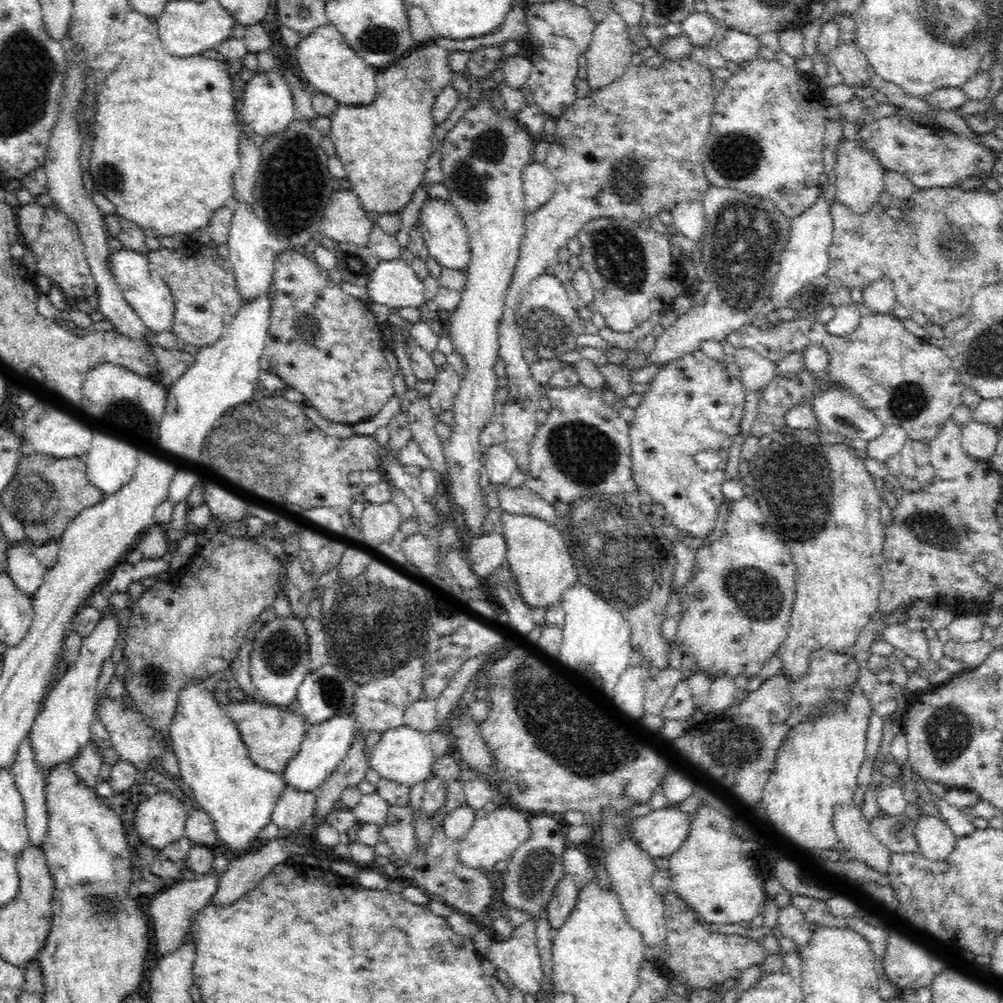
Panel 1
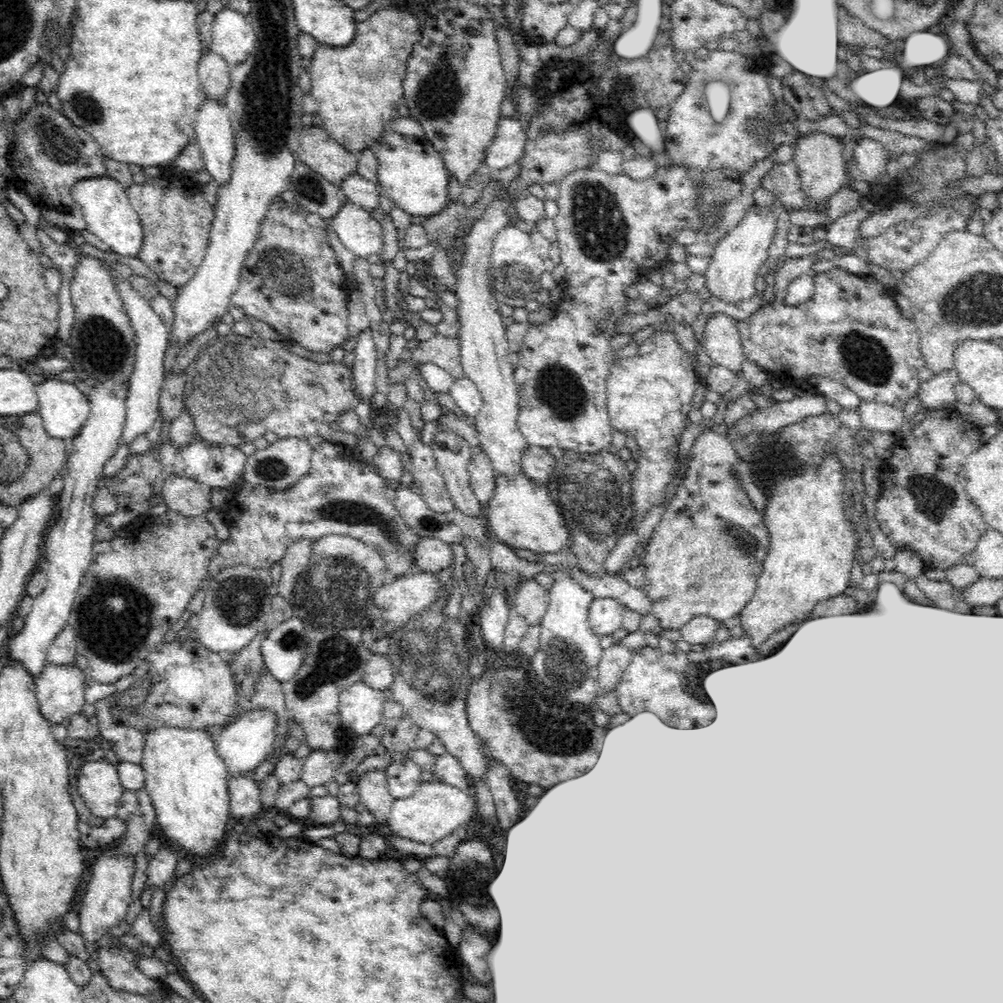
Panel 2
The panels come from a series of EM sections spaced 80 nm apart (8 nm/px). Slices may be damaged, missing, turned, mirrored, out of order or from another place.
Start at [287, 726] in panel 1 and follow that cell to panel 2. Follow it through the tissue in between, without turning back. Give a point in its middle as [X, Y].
[191, 688]

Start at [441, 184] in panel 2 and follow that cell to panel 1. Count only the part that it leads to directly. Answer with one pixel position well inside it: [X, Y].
[446, 238]

